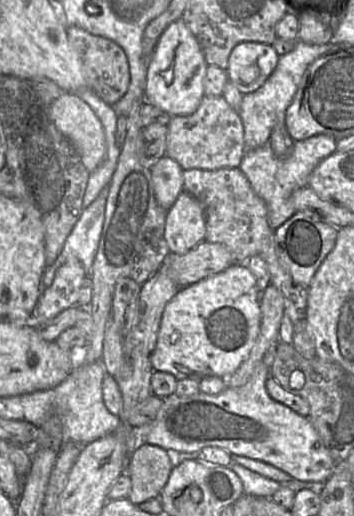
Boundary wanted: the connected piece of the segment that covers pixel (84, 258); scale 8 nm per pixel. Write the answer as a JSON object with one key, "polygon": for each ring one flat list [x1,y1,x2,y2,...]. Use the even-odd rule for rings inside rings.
{"polygon":[[109,185,104,187,98,197,82,210,57,259,44,270,43,278,39,283,39,296,40,292,52,284,57,269,69,257,76,257,89,275,104,224,108,191]]}

